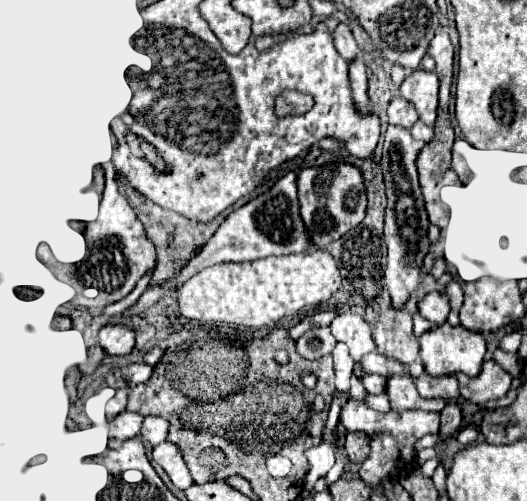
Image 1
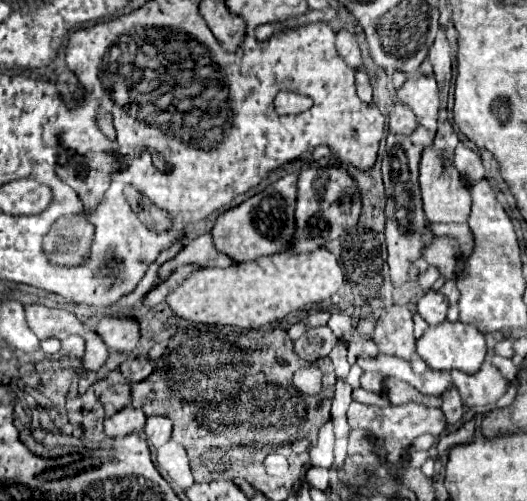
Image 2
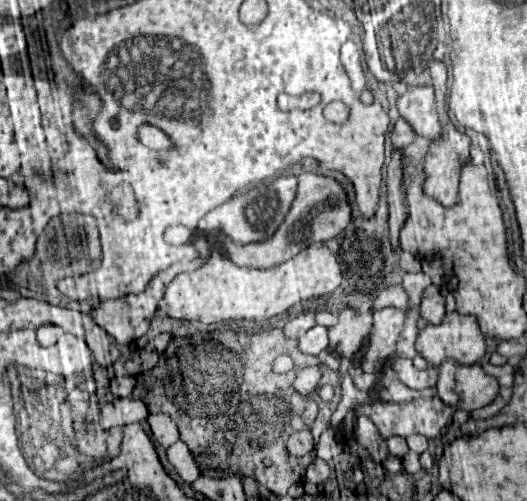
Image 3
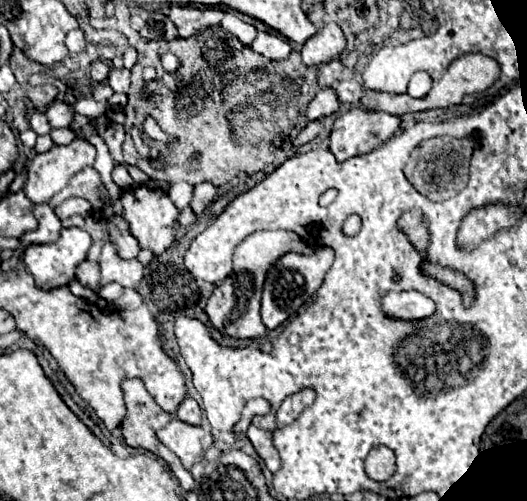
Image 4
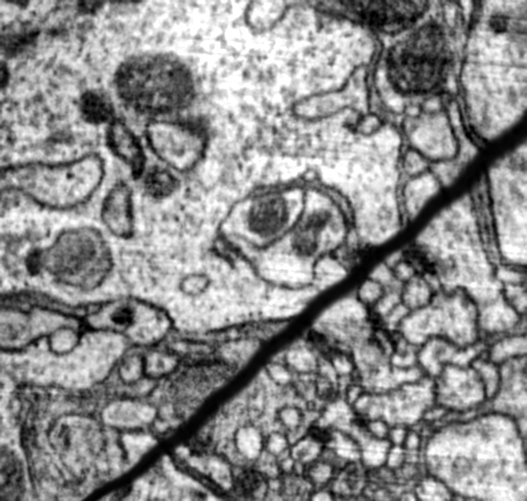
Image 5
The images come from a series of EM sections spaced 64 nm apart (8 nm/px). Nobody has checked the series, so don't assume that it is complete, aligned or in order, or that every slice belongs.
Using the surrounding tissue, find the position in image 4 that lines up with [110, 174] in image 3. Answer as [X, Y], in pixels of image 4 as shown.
[435, 250]

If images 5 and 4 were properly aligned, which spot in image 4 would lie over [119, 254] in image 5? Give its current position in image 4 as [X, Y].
[405, 189]

